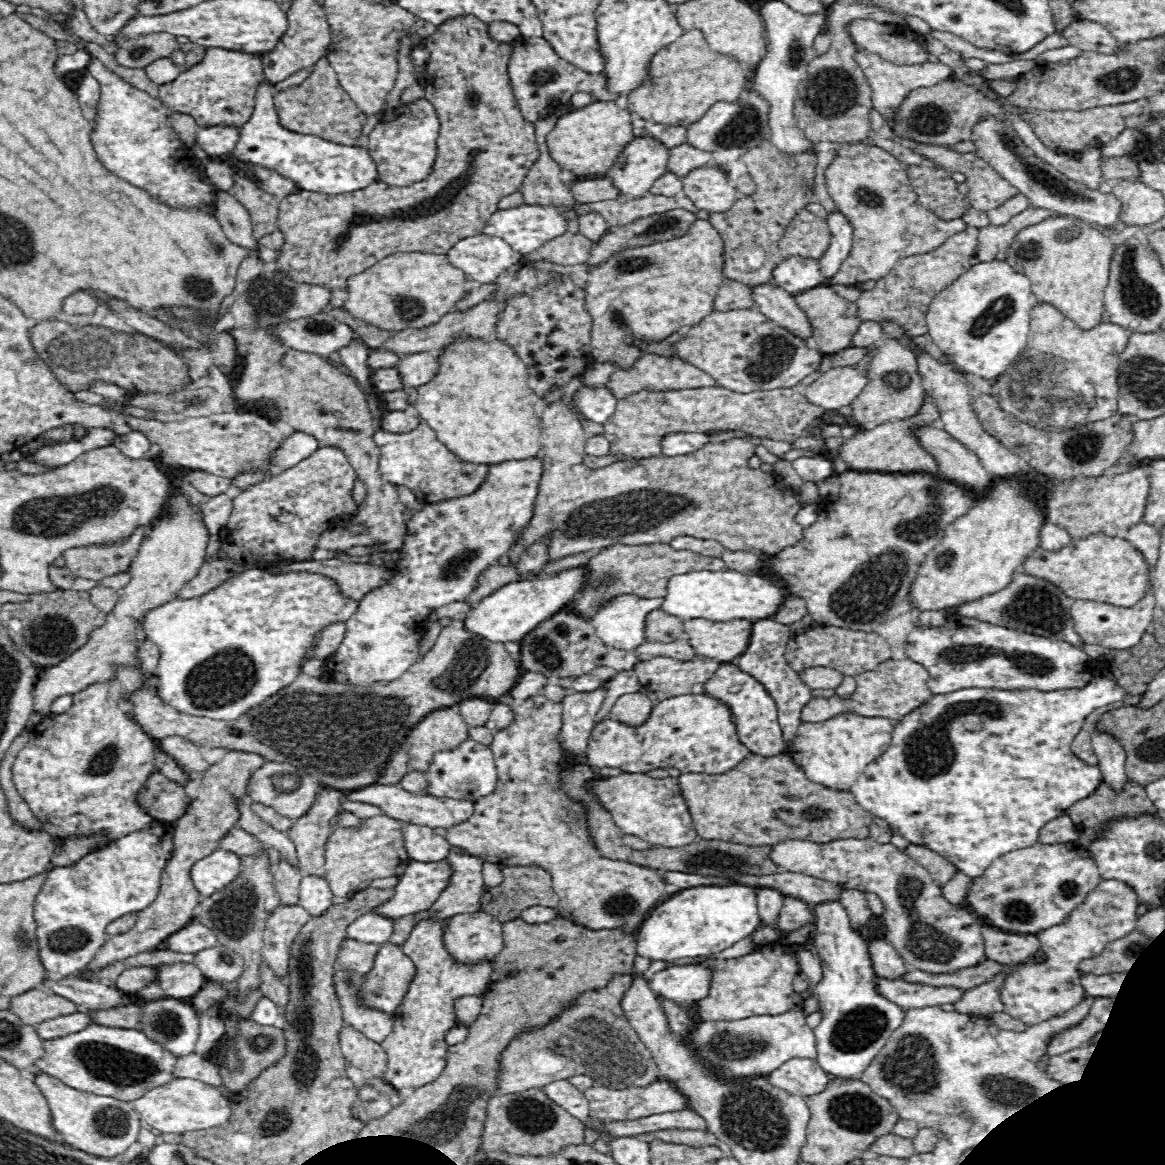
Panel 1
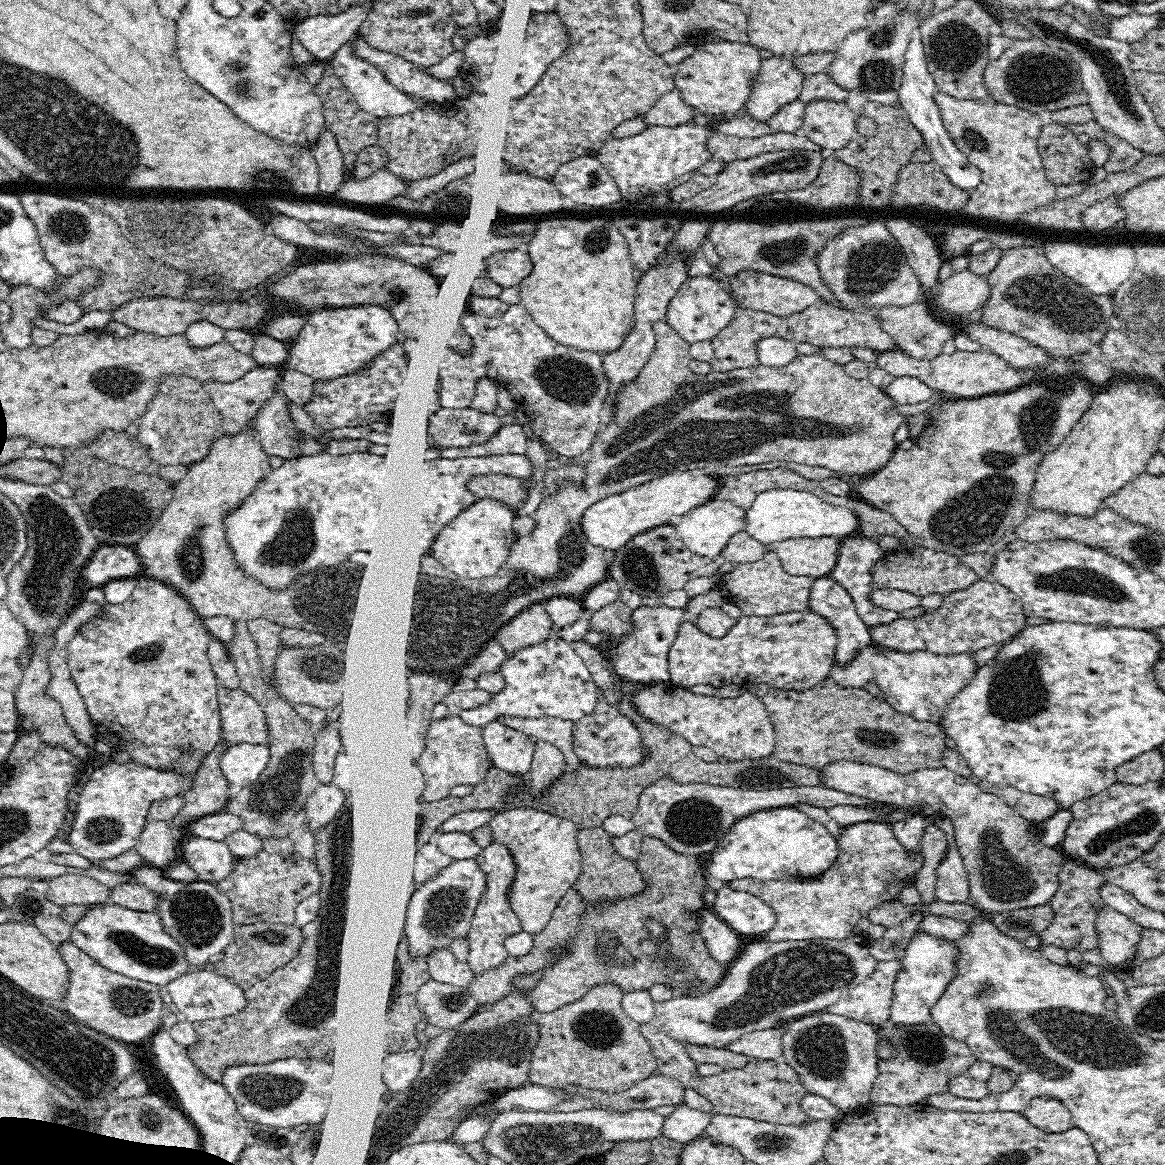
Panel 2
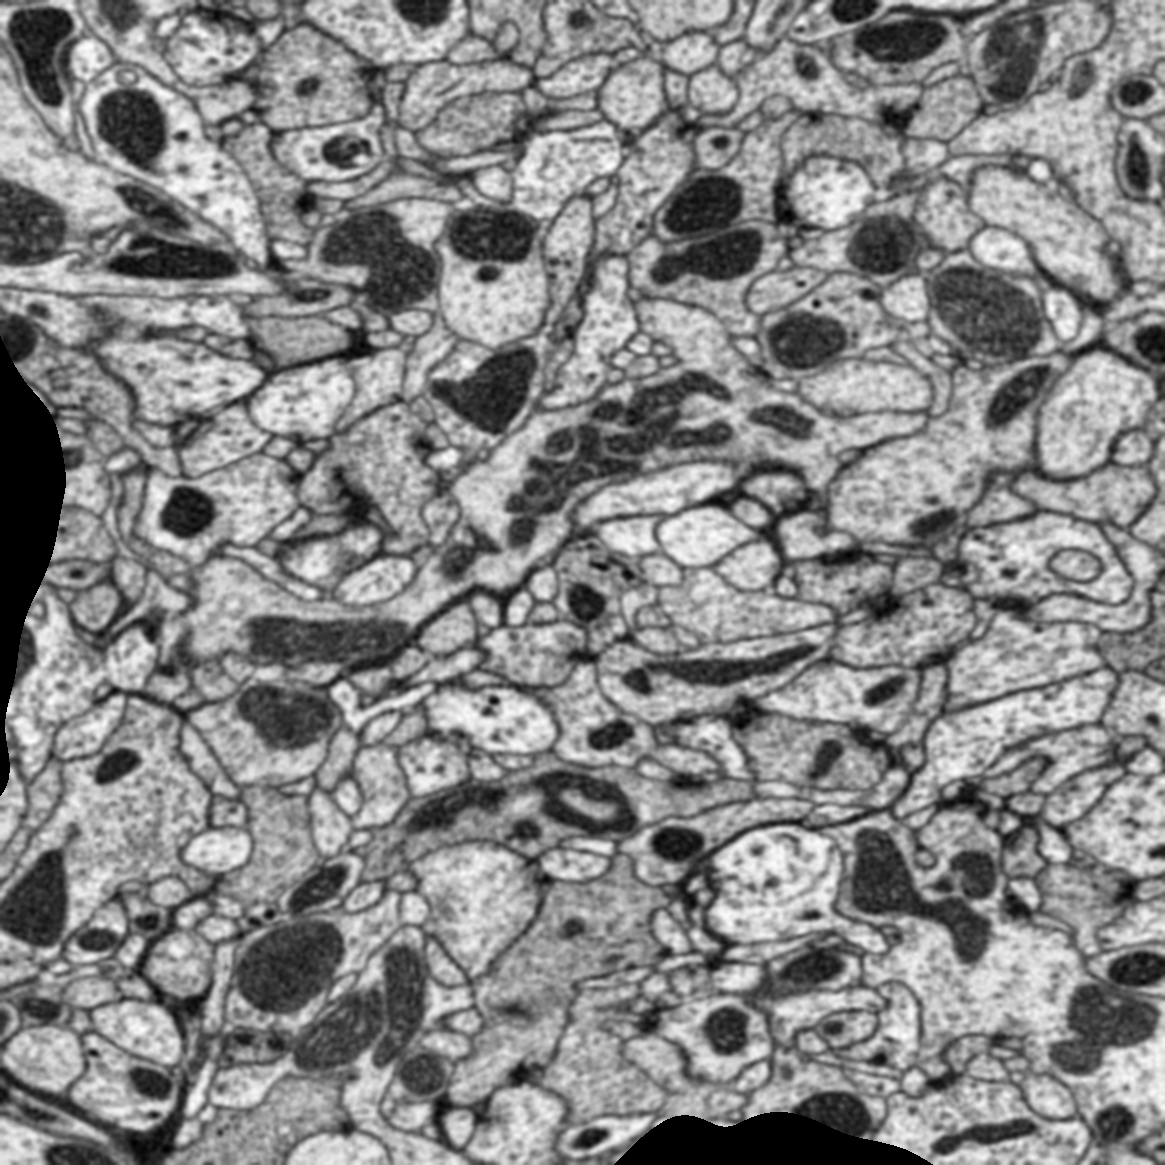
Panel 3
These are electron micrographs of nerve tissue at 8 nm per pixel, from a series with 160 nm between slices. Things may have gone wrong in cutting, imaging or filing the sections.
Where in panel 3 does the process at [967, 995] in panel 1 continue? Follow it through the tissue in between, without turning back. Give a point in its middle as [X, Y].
[1021, 859]

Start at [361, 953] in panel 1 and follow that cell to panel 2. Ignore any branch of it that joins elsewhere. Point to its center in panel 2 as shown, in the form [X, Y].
[430, 861]

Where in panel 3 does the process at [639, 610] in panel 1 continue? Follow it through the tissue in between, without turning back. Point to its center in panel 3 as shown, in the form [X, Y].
[633, 536]

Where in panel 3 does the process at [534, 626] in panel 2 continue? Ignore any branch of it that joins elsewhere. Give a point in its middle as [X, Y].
[457, 626]

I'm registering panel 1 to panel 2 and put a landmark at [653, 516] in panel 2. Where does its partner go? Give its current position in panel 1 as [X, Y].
[554, 601]

